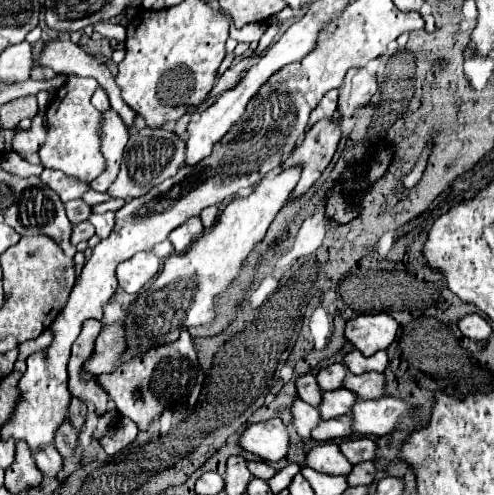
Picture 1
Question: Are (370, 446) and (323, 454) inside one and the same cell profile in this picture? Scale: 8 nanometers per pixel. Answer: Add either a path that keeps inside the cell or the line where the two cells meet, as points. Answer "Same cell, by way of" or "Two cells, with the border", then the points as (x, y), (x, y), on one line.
Two cells, with the border (338, 441), (346, 459), (354, 465)

